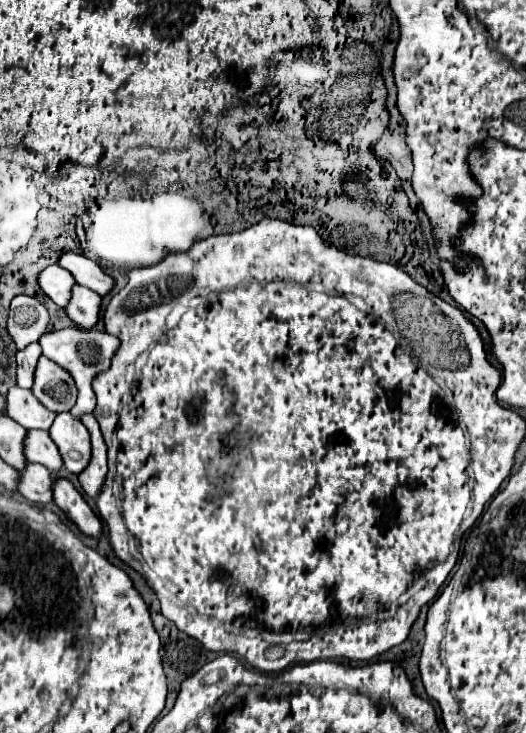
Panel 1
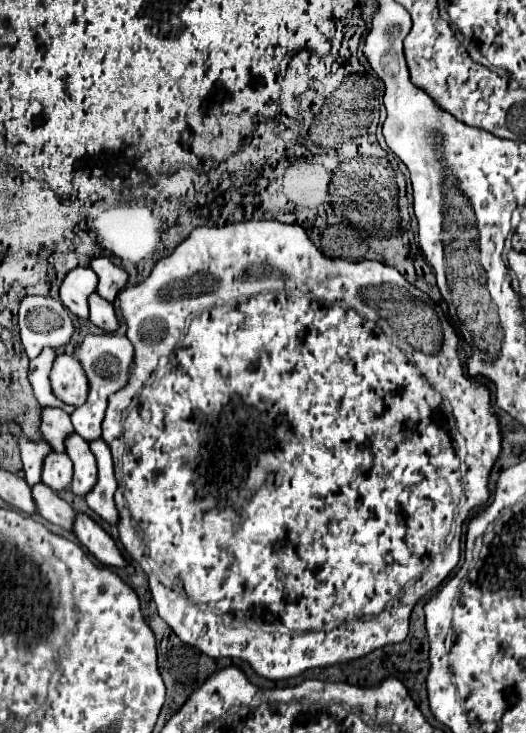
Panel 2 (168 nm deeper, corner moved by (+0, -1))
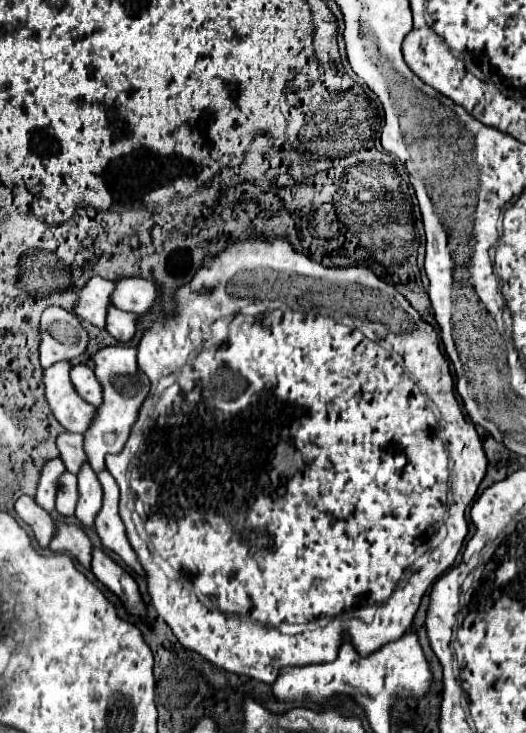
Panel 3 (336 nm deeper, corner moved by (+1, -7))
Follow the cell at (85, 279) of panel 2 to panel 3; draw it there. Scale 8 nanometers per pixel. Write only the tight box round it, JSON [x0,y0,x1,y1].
[75,277,115,329]

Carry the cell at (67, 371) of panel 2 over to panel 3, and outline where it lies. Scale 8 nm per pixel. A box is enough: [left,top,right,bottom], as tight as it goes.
[71,365,103,407]

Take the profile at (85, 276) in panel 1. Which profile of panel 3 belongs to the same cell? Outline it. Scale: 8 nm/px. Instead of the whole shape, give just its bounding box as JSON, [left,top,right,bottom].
[111,277,161,315]

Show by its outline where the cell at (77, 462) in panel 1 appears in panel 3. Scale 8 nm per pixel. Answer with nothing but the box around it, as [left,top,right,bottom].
[75,463,103,527]

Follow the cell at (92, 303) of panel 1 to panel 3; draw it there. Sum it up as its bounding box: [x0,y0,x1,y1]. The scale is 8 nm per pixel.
[107,307,139,343]

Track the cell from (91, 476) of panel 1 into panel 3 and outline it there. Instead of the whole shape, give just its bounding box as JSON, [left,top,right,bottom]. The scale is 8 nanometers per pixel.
[95,471,145,577]

